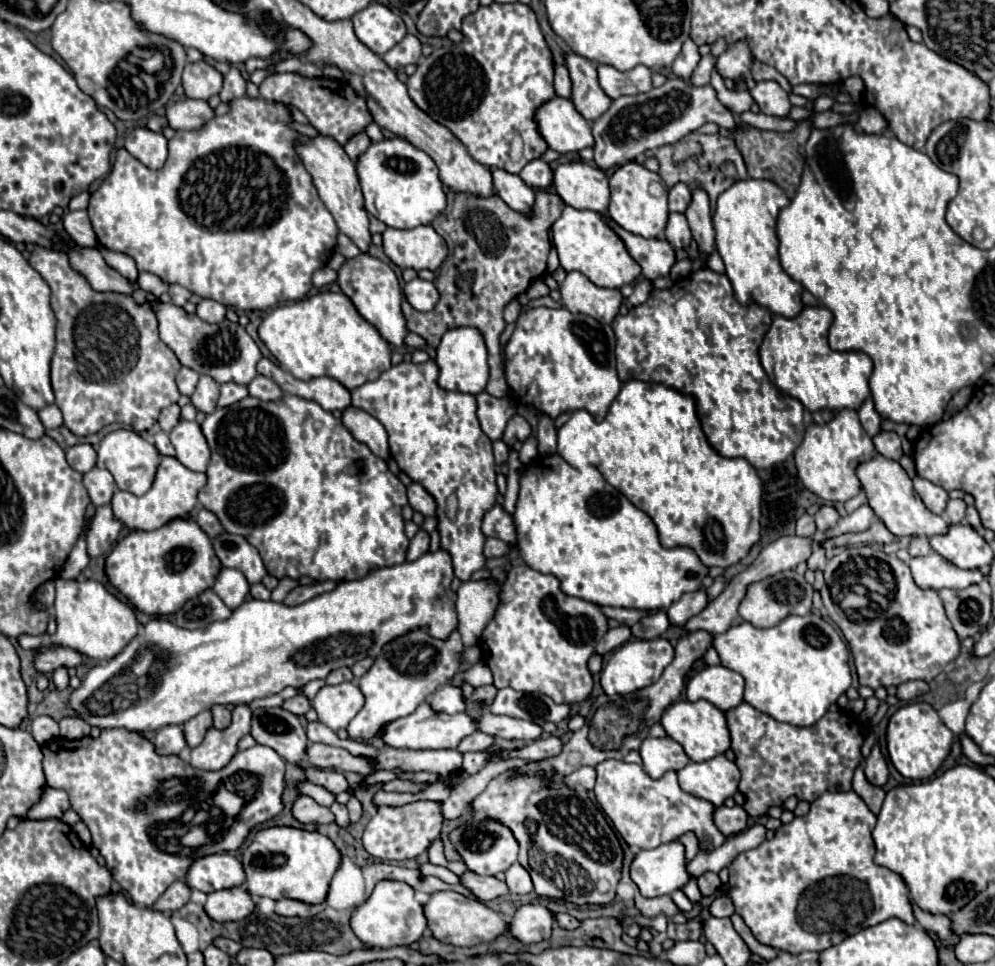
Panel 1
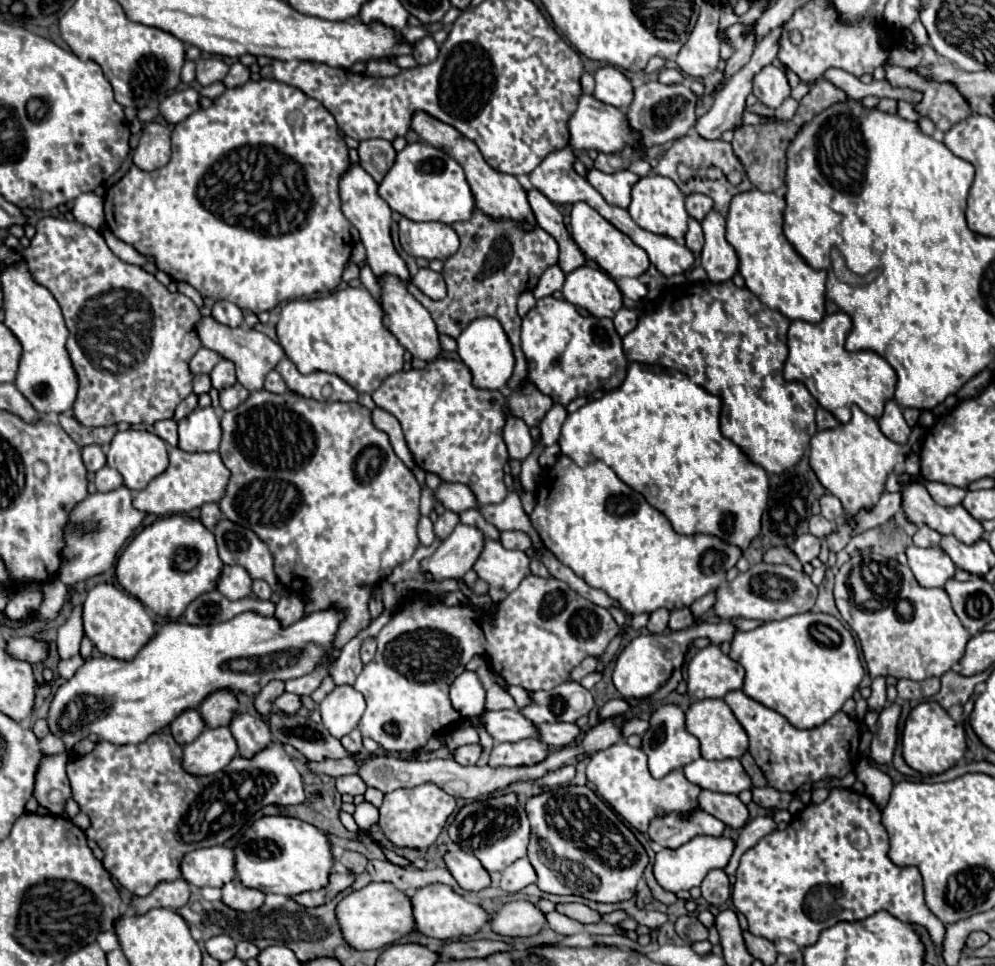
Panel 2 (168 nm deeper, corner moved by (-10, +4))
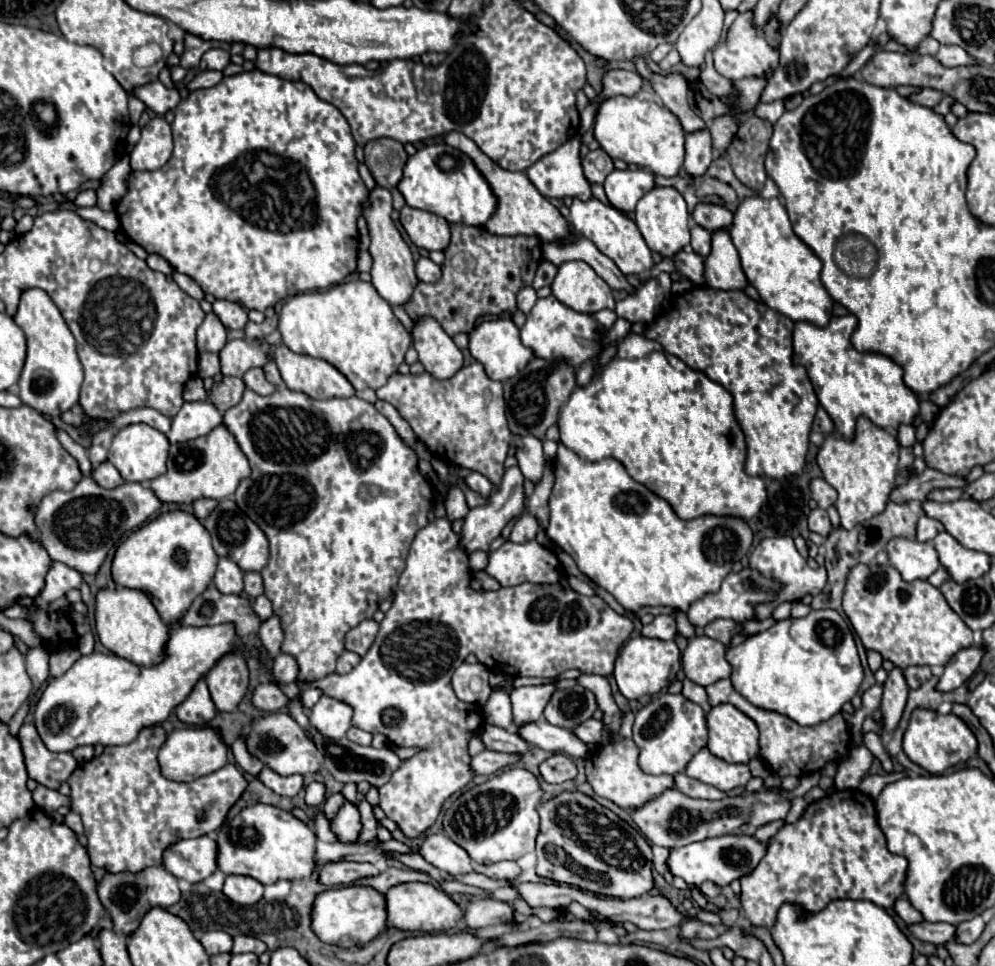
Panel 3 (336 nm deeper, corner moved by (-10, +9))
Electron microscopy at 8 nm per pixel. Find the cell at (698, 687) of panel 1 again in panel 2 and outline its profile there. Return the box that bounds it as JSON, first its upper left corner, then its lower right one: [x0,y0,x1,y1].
[688,644,744,700]

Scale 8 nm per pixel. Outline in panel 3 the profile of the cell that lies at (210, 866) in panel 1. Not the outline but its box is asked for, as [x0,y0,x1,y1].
[164,835,216,883]

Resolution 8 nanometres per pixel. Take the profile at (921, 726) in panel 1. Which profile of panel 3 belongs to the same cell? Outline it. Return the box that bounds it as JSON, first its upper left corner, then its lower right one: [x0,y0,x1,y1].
[904,709,978,773]

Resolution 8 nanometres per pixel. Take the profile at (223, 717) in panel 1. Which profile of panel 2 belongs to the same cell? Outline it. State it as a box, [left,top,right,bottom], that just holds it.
[230,714,272,756]

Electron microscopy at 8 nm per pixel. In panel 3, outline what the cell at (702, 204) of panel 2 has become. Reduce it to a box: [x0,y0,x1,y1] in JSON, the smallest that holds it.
[692,203,734,231]

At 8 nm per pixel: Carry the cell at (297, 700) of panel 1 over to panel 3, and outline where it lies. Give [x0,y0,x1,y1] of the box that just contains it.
[252,683,288,711]

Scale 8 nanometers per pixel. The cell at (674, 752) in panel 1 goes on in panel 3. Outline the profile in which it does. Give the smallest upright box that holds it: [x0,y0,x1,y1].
[632,693,708,775]

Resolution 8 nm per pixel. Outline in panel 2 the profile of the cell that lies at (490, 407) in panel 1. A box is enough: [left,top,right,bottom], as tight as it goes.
[502,408,532,460]

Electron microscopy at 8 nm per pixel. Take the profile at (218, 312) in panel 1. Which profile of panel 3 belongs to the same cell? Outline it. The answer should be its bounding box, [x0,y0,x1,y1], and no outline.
[212,299,248,329]

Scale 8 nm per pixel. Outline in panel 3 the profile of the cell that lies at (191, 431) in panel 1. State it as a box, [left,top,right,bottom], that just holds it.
[168,401,222,443]

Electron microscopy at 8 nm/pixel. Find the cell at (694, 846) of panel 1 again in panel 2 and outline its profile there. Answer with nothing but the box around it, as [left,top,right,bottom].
[648,810,724,848]

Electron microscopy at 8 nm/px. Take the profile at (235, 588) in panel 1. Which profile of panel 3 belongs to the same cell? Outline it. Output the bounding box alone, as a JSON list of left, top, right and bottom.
[214,557,244,595]

